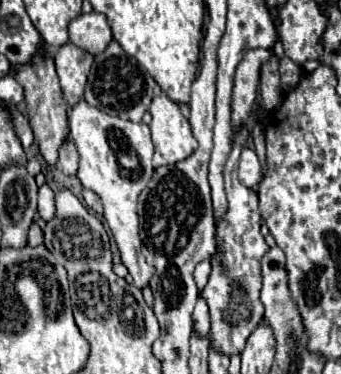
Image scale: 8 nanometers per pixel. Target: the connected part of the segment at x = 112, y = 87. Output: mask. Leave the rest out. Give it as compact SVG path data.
M111 41L103 53L95 55L83 99L89 105L105 111L107 115L117 115L121 119L141 123L143 113L151 105L153 89L155 89L155 79L137 61L133 65L133 59L121 49L121 45L117 41Z

